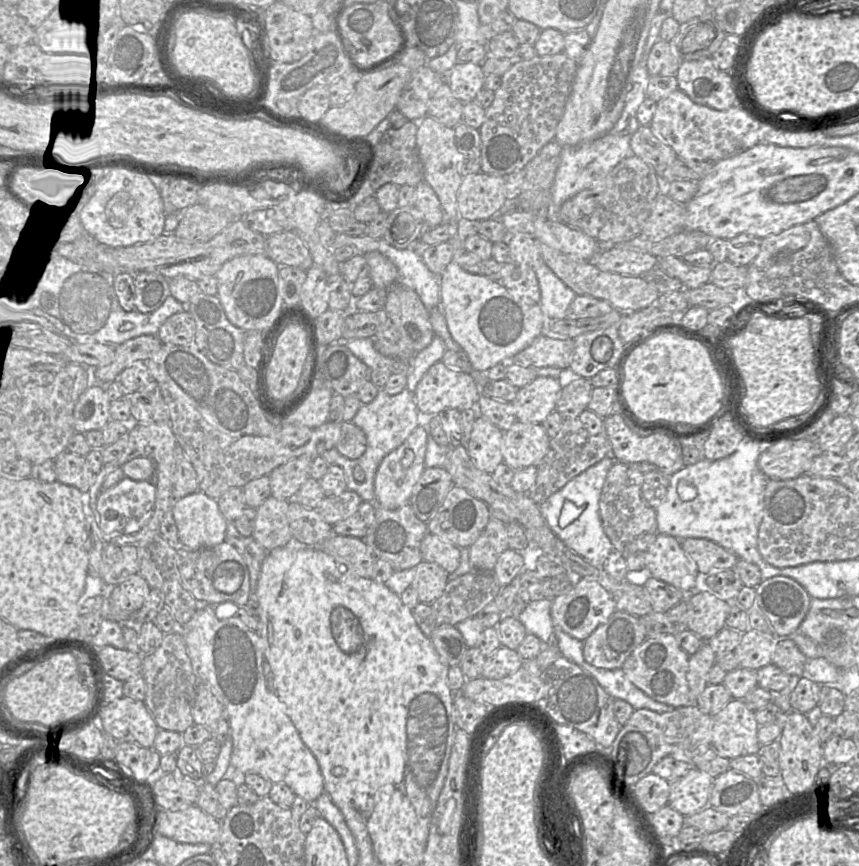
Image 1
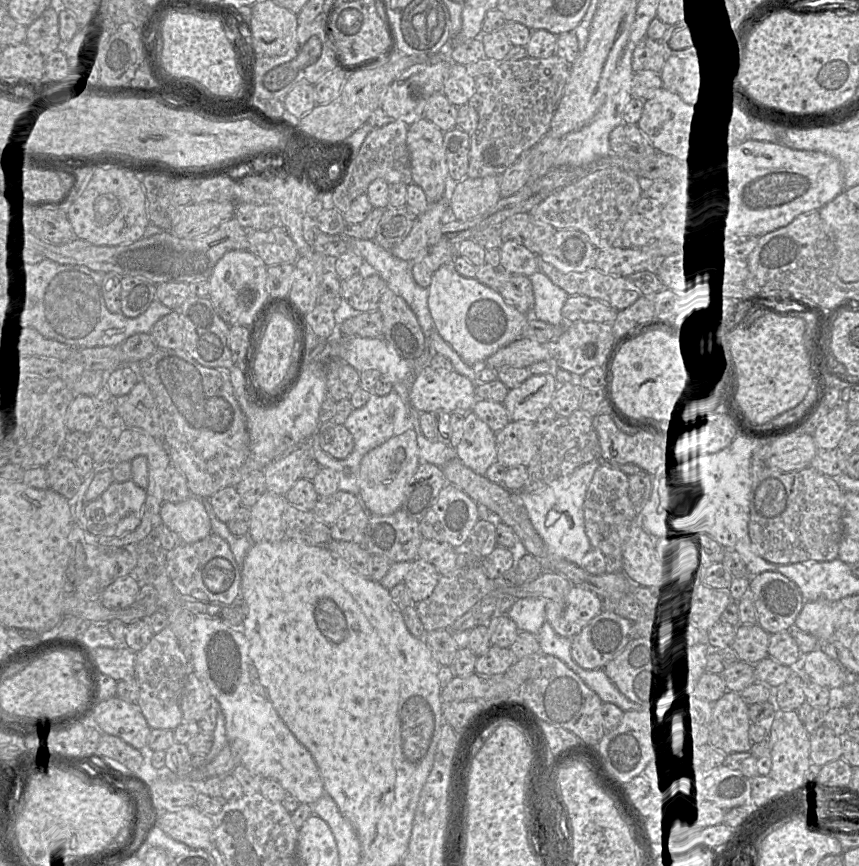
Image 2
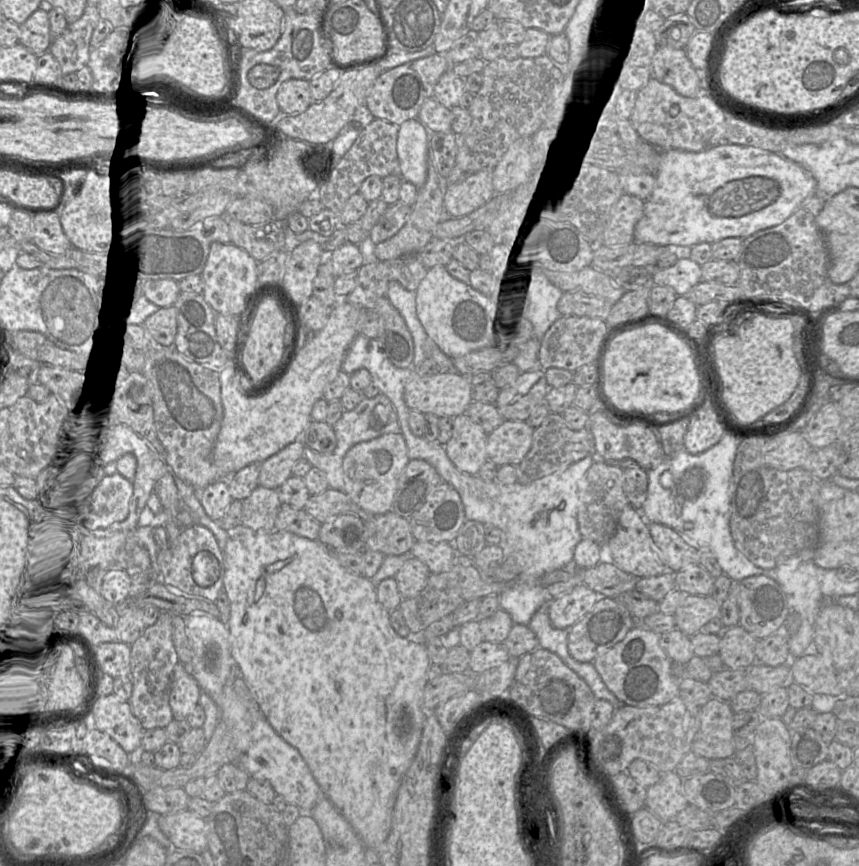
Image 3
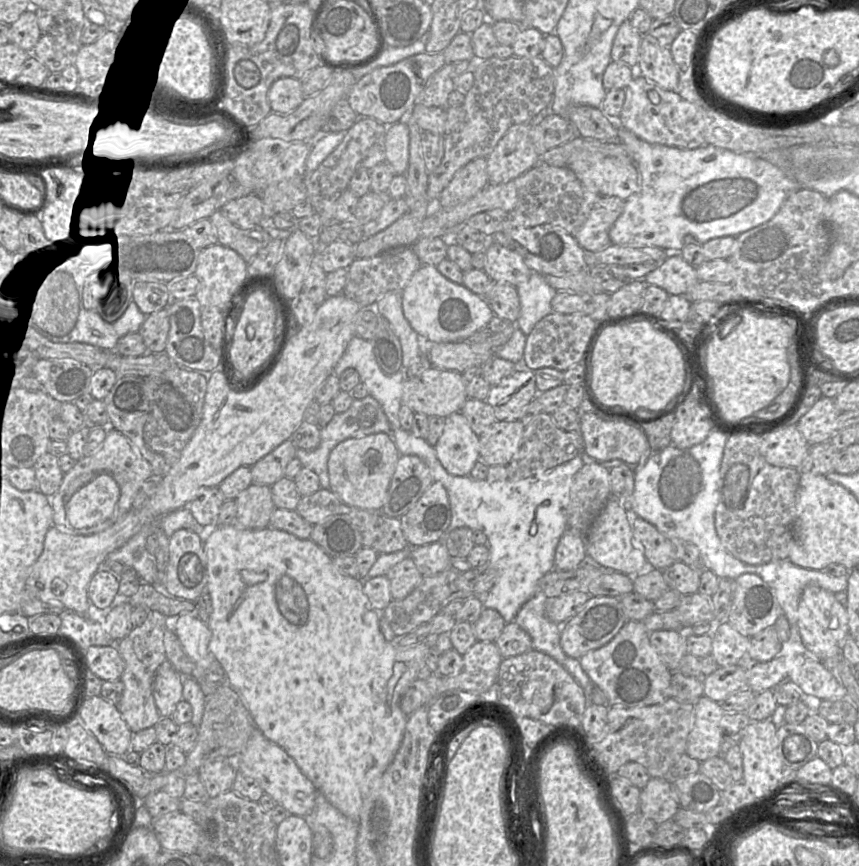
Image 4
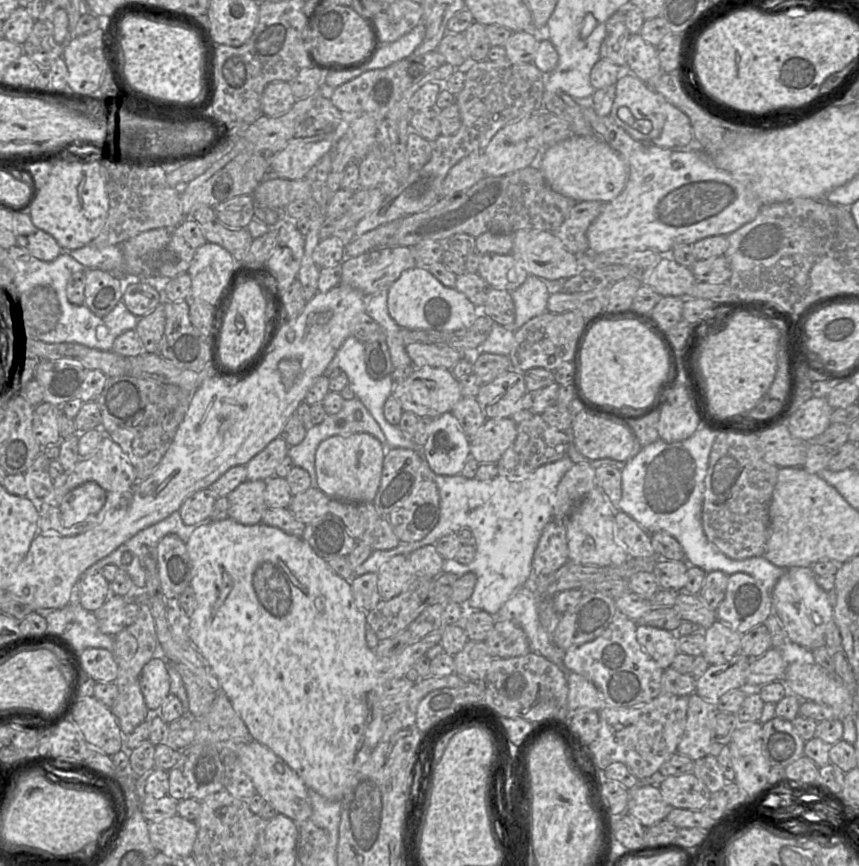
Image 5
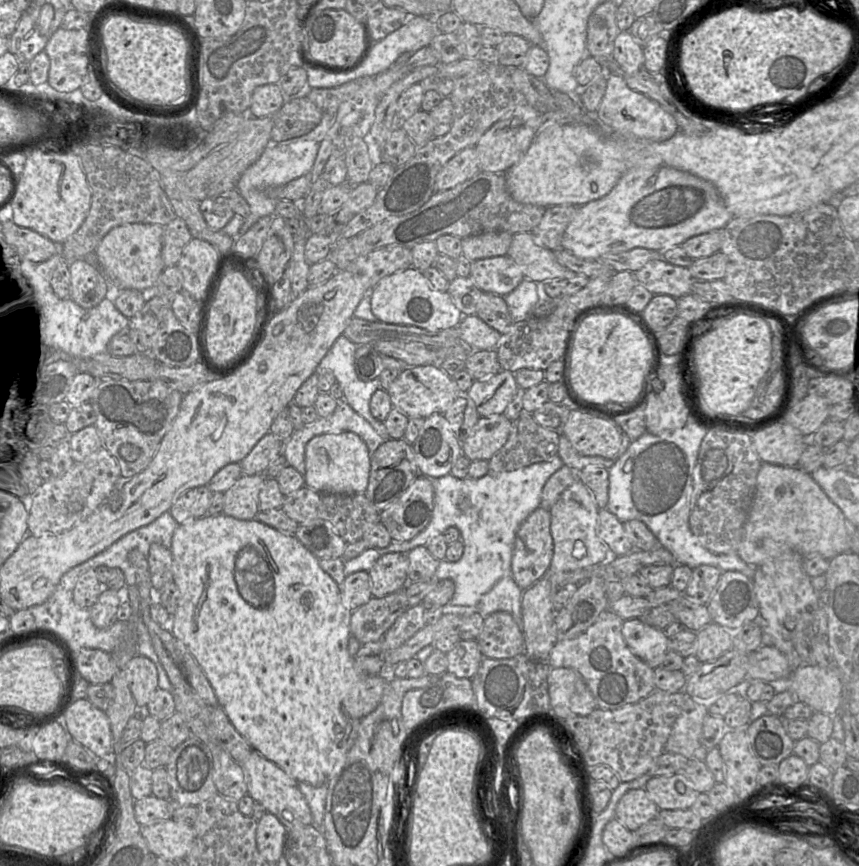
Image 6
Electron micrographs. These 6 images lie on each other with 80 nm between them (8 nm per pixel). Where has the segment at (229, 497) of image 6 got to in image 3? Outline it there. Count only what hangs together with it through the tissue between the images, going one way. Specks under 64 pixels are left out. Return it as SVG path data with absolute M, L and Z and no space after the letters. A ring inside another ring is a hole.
M259 485L242 501L241 525L256 532L275 531L275 521L282 505L277 490Z

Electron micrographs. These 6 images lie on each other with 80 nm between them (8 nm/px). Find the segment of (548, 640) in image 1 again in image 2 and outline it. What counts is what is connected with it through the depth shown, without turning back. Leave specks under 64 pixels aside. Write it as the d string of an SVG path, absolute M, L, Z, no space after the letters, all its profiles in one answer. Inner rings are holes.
M539 597L518 598L508 611L519 630L537 636L546 619L547 599Z

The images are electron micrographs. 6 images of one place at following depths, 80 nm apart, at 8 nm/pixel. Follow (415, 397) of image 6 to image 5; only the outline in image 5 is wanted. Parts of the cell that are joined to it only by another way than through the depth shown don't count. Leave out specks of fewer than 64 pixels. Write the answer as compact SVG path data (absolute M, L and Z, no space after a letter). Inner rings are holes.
M423 366L417 367L401 382L394 383L392 396L406 412L412 412L419 418L436 418L451 412L456 403L463 397L458 379L448 369Z

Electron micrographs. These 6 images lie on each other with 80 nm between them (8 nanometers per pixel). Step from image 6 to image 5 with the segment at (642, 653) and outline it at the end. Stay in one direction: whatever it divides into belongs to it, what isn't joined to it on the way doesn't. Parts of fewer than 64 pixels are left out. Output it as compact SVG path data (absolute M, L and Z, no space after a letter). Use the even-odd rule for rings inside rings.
M637 625L636 638L643 651L662 669L669 668L679 653L677 638L670 631Z

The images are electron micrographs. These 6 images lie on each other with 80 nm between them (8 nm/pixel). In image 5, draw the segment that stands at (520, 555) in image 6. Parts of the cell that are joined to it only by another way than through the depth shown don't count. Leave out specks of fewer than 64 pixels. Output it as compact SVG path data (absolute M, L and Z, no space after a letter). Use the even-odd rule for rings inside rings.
M551 520L543 529L532 560L530 580L558 570L568 562L565 524Z

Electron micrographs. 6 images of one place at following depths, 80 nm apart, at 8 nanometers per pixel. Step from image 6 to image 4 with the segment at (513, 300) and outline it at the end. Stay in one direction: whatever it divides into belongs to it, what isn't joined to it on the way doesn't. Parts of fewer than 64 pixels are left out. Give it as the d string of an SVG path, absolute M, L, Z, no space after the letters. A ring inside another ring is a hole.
M533 273L527 281L516 288L520 300L516 328L528 335L543 317L552 312L551 301L558 291L538 273Z

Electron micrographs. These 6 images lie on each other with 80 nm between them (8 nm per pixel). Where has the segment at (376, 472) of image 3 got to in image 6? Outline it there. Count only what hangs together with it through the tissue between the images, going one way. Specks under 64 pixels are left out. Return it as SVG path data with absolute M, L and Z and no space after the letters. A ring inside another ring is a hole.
M355 433L322 434L305 446L305 486L321 493L364 494L371 466L365 442Z

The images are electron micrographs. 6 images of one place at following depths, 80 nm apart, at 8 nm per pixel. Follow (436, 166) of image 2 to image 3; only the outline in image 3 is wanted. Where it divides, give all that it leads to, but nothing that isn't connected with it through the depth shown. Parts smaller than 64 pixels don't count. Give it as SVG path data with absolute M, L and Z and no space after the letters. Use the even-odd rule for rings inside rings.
M412 119L399 125L397 156L400 177L418 188L422 187L428 174L428 131L418 120Z

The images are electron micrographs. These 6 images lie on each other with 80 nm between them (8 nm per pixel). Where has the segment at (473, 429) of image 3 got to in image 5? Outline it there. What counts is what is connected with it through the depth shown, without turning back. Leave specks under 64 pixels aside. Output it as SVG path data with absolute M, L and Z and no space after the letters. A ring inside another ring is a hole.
M450 412L432 419L421 447L425 461L438 475L459 475L470 457L470 439Z

